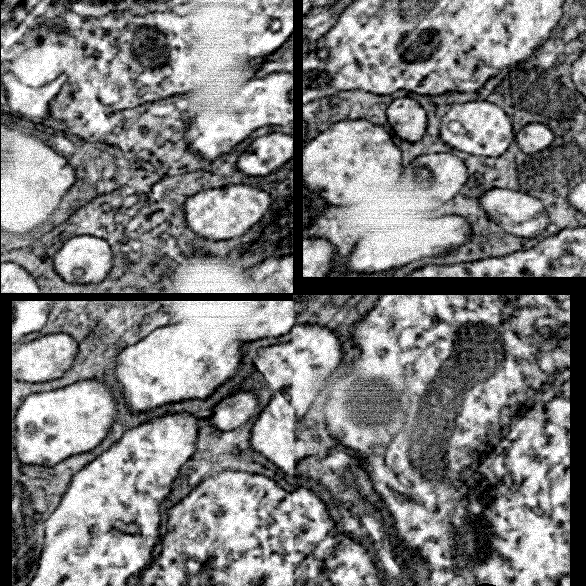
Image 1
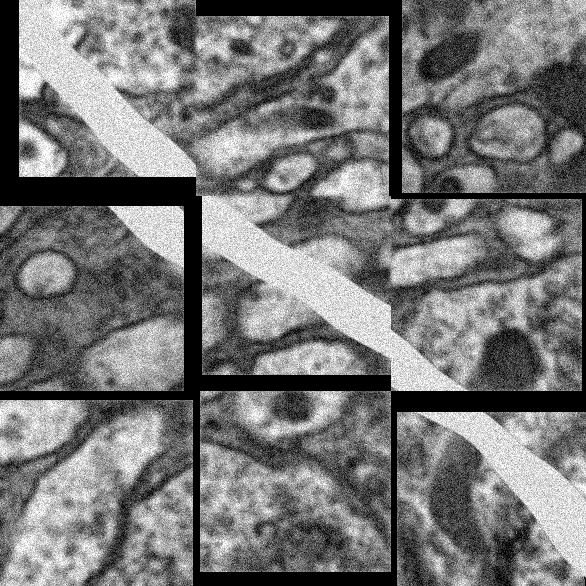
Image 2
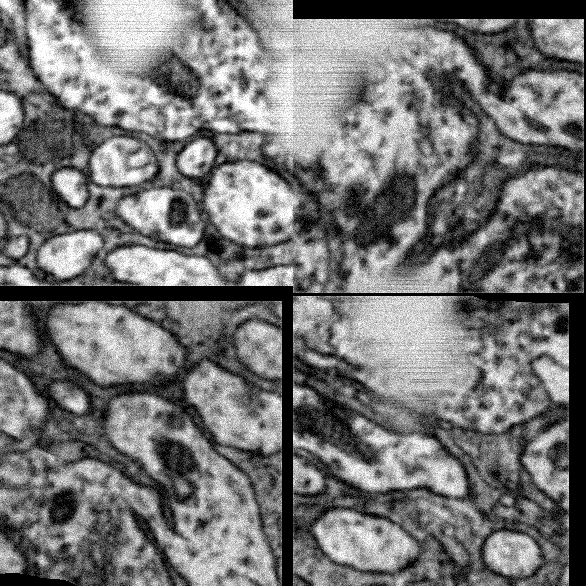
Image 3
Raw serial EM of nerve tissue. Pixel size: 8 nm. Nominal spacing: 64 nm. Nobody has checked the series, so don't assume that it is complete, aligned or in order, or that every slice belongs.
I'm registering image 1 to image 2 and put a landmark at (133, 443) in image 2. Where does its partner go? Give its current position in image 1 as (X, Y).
(168, 444)

